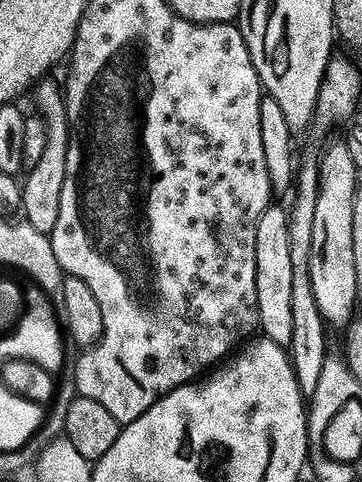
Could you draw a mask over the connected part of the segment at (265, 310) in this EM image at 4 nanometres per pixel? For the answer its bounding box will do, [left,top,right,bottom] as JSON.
[255,205,293,346]

